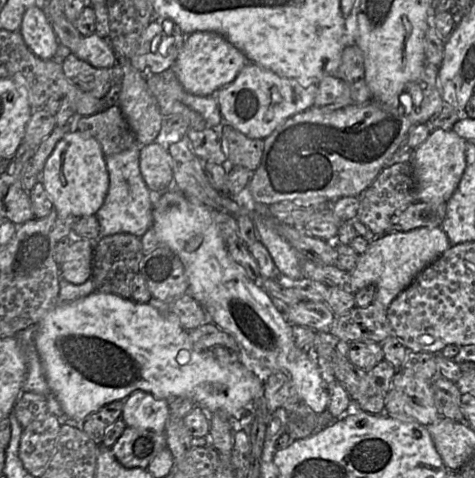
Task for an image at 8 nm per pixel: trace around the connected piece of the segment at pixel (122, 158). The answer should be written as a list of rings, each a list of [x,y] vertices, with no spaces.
[[[133,145],[120,153],[106,156],[109,188],[102,207],[95,214],[100,226],[99,238],[118,233],[129,233],[140,238],[152,227],[155,194],[147,187],[140,172],[140,147]]]

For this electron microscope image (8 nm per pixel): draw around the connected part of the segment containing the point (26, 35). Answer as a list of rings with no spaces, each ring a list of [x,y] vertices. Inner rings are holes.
[[[43,2],[28,8],[19,29],[28,48],[39,58],[51,60],[61,45],[43,8]]]

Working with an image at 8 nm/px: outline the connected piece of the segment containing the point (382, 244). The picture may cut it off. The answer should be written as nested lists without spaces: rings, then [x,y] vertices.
[[[441,226],[421,227],[406,232],[390,232],[378,236],[370,242],[366,251],[359,255],[355,268],[350,272],[351,293],[368,285],[374,285],[374,302],[387,309],[415,277],[450,246],[449,239]]]

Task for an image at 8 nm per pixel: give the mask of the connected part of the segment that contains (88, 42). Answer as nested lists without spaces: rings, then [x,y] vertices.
[[[96,33],[82,36],[74,54],[96,68],[109,69],[118,63],[118,55],[112,48],[110,41]]]

